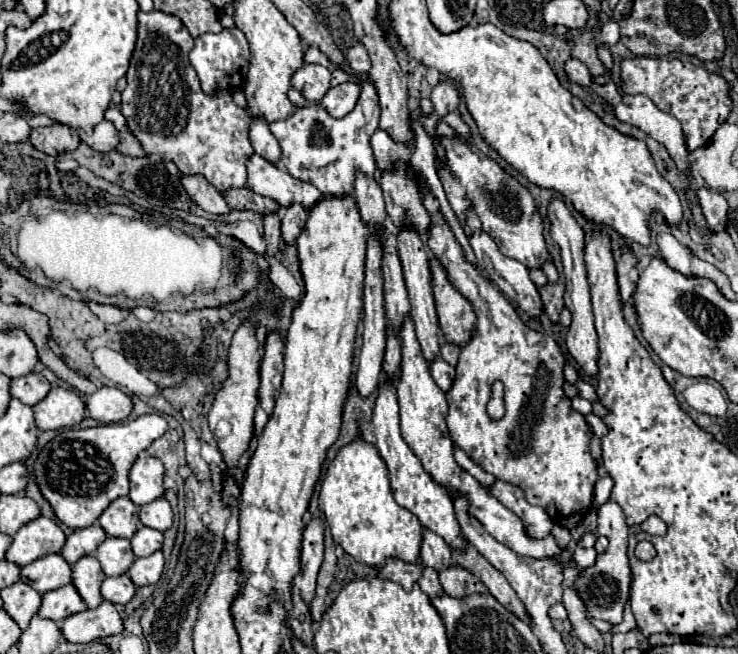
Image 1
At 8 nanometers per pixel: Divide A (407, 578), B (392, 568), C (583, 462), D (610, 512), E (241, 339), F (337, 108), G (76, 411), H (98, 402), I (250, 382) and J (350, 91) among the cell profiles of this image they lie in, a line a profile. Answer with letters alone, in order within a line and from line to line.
A B
C
D
E I
F J
G
H

